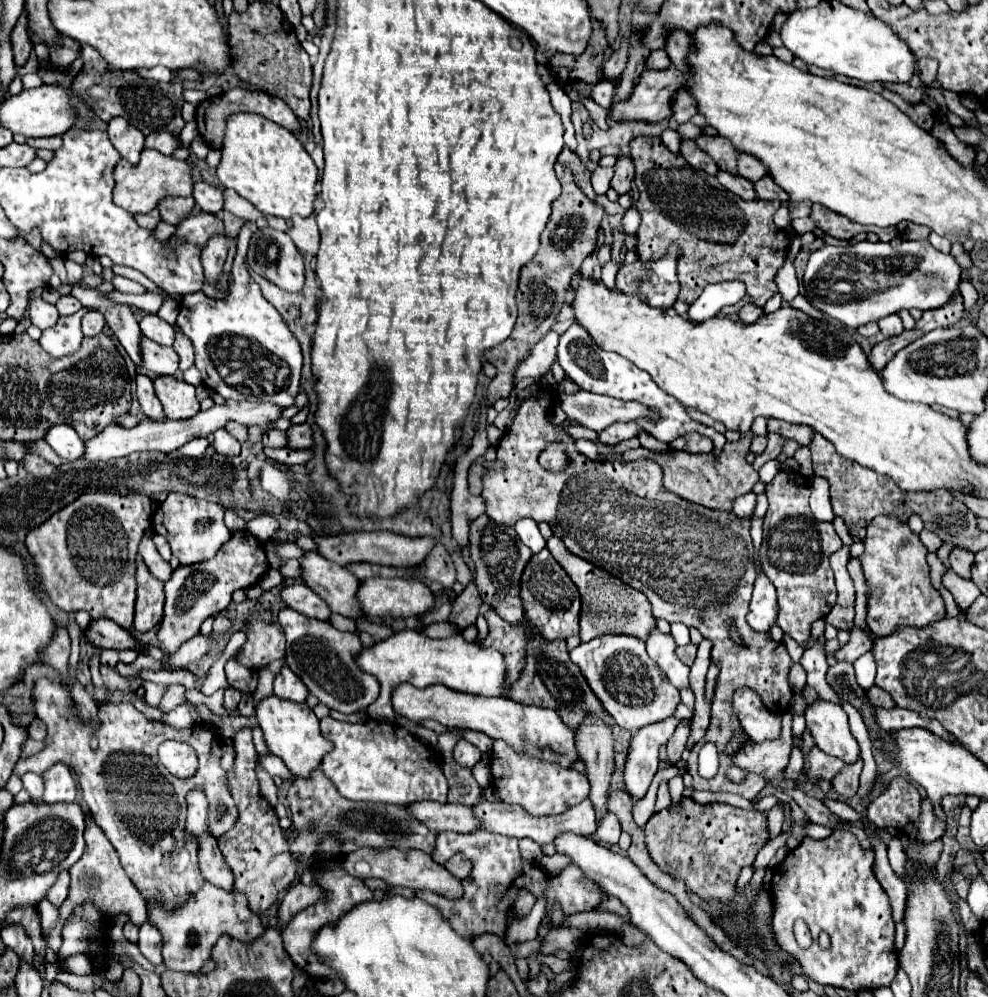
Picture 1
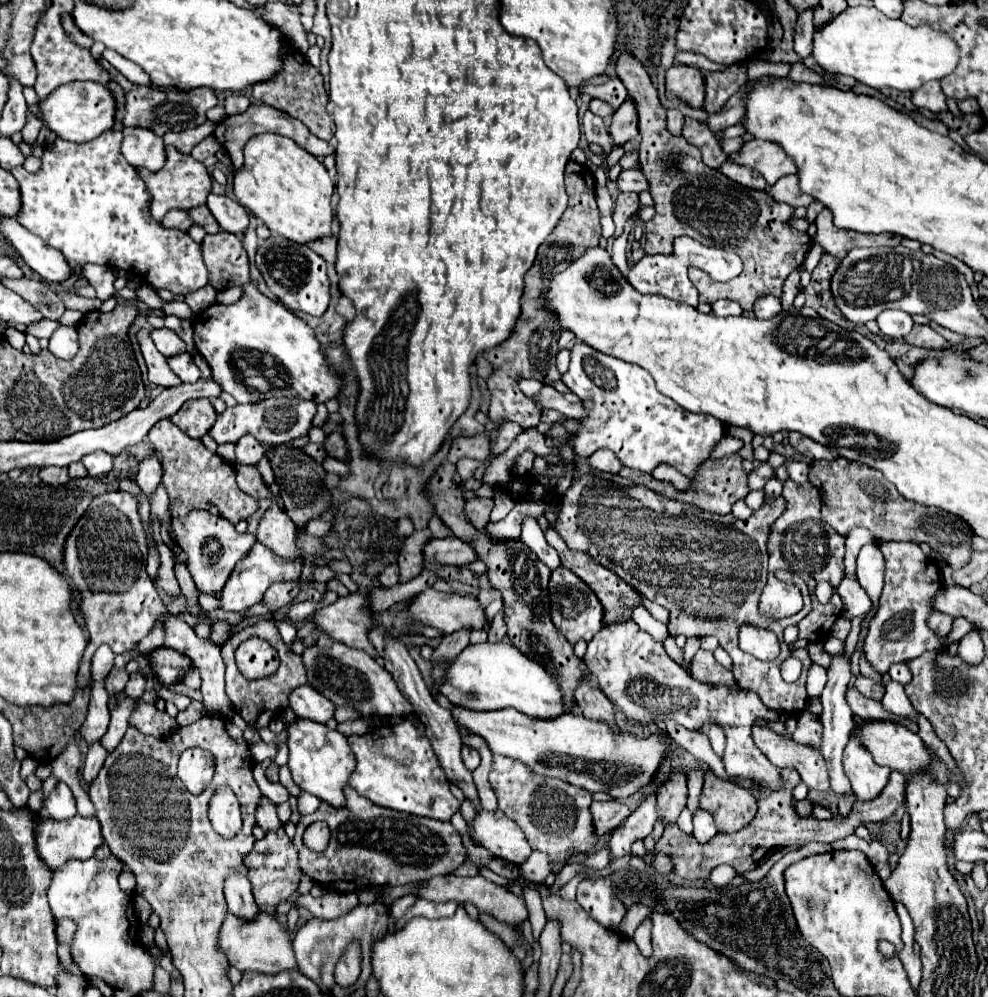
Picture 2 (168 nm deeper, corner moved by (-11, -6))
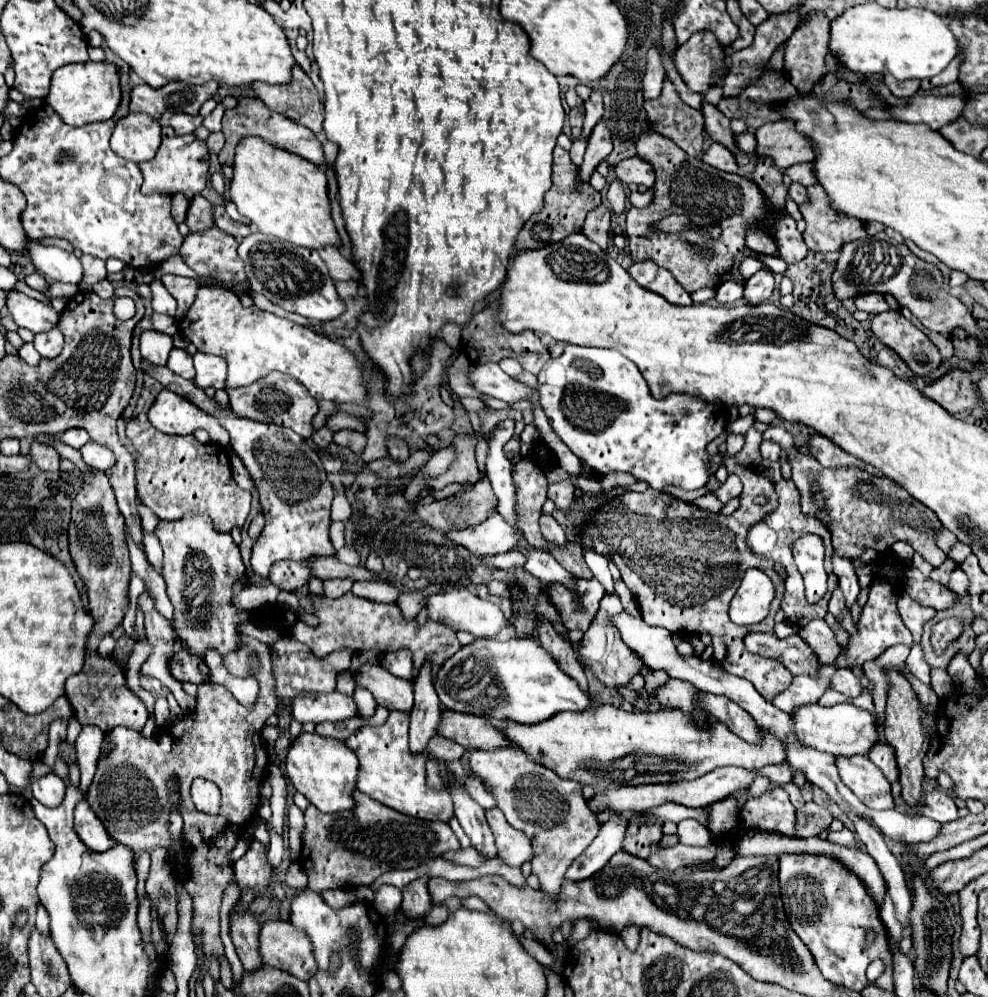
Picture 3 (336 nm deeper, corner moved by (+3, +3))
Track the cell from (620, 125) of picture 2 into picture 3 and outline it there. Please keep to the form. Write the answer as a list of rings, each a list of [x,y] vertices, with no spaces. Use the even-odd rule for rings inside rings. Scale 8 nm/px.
[[[600,121],[590,139],[588,139],[588,149],[586,149],[586,155],[584,155],[584,163],[578,167],[578,181],[580,183],[588,183],[592,173],[596,171],[596,167],[610,155],[612,151],[612,139],[610,139],[610,131],[608,127]]]

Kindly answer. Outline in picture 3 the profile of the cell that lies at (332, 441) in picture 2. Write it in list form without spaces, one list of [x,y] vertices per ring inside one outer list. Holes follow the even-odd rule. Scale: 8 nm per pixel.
[[[344,429],[344,431],[336,431],[334,433],[334,443],[342,445],[342,447],[348,447],[352,453],[360,455],[364,451],[364,447],[366,447],[366,437],[362,433]]]

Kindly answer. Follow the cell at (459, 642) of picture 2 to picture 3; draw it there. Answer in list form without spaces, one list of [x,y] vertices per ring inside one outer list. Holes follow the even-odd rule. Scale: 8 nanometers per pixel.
[[[424,665],[414,685],[414,709],[410,713],[410,753],[424,751],[428,739],[436,735],[436,723],[440,719],[440,699],[430,679],[430,665]]]

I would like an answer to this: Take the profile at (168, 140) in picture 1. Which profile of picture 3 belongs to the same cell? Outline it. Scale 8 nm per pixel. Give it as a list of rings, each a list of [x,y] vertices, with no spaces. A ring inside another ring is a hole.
[[[166,111],[160,117],[160,125],[162,127],[174,127],[174,131],[178,135],[186,135],[192,133],[196,127],[202,125],[202,117],[200,115],[186,115],[186,113],[174,113],[174,111]]]

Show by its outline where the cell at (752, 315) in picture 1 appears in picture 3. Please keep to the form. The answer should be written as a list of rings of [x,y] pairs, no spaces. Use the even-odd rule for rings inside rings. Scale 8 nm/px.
[[[760,269],[746,281],[744,299],[748,299],[750,305],[758,305],[766,301],[774,291],[774,275],[770,269]]]

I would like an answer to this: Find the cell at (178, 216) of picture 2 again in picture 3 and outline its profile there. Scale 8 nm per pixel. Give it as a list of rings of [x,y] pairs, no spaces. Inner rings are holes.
[[[182,193],[174,195],[174,203],[172,203],[172,217],[176,219],[176,223],[182,223],[186,219],[186,211],[188,211],[190,199]]]

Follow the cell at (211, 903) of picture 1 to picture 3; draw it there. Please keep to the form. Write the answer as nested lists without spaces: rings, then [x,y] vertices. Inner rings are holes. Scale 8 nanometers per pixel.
[[[266,921],[262,925],[260,951],[264,965],[288,971],[302,981],[308,981],[318,969],[310,937],[286,921]]]

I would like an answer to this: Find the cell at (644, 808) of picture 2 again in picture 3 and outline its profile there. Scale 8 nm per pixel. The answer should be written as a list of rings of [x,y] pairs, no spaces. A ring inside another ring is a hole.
[[[620,821],[604,823],[592,845],[584,851],[584,855],[580,855],[580,859],[576,859],[576,863],[572,863],[566,879],[582,881],[590,879],[596,871],[600,871],[610,861],[610,857],[620,851],[620,839],[624,839],[624,831],[626,823]]]

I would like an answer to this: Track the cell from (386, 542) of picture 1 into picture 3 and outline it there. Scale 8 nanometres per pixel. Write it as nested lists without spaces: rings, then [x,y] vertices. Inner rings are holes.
[[[494,513],[488,521],[464,529],[464,531],[450,531],[448,537],[464,547],[468,547],[476,555],[500,555],[508,553],[518,547],[520,531],[508,525],[500,513]]]

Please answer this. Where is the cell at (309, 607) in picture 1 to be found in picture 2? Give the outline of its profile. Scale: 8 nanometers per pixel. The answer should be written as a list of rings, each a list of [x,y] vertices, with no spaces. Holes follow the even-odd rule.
[[[360,592],[338,598],[334,604],[320,608],[311,621],[316,624],[316,630],[303,639],[305,647],[316,642],[322,632],[334,636],[334,640],[368,652],[376,656],[374,646],[368,642],[368,632],[372,628],[372,620],[362,612],[364,596]]]

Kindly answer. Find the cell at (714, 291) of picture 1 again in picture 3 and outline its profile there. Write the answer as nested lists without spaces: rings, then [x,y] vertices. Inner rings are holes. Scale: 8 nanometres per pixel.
[[[726,281],[726,283],[722,283],[722,285],[718,287],[718,293],[716,293],[714,299],[716,299],[718,303],[726,305],[726,303],[738,301],[742,295],[744,295],[744,283],[740,283],[740,281]]]

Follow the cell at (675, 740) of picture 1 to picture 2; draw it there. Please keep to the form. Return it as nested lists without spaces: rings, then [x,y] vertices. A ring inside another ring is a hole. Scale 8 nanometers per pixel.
[[[674,770],[660,786],[658,786],[658,818],[664,820],[664,824],[676,822],[678,814],[682,812],[682,808],[686,806],[686,798],[688,798],[688,790],[686,790],[686,774],[684,770]]]

